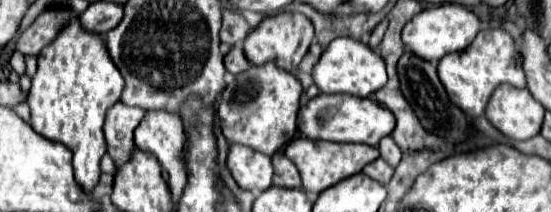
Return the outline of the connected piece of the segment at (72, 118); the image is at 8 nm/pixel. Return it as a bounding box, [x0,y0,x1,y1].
[27,19,123,193]

